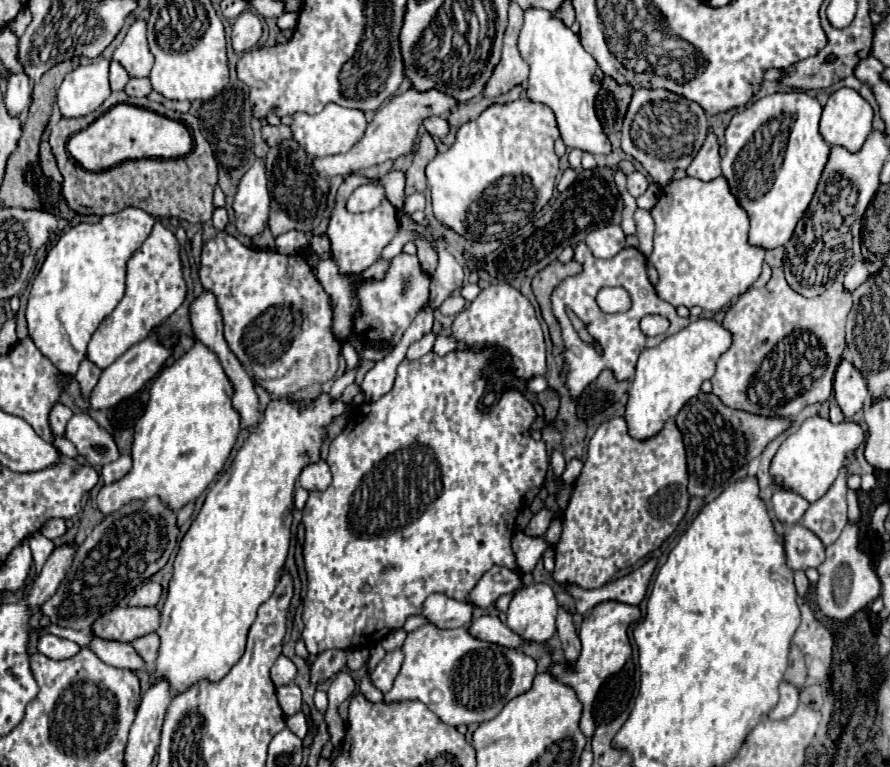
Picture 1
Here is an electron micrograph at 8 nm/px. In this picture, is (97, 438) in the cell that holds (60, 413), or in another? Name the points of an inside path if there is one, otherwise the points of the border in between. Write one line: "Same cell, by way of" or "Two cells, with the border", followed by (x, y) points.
Two cells, with the border (65, 437), (66, 424), (72, 419), (73, 414)

